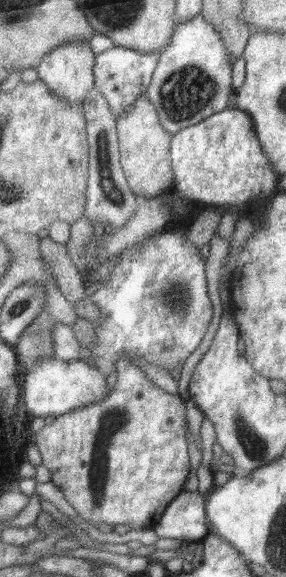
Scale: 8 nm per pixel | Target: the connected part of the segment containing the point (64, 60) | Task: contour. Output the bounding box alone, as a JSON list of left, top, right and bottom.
[38,42,97,102]

